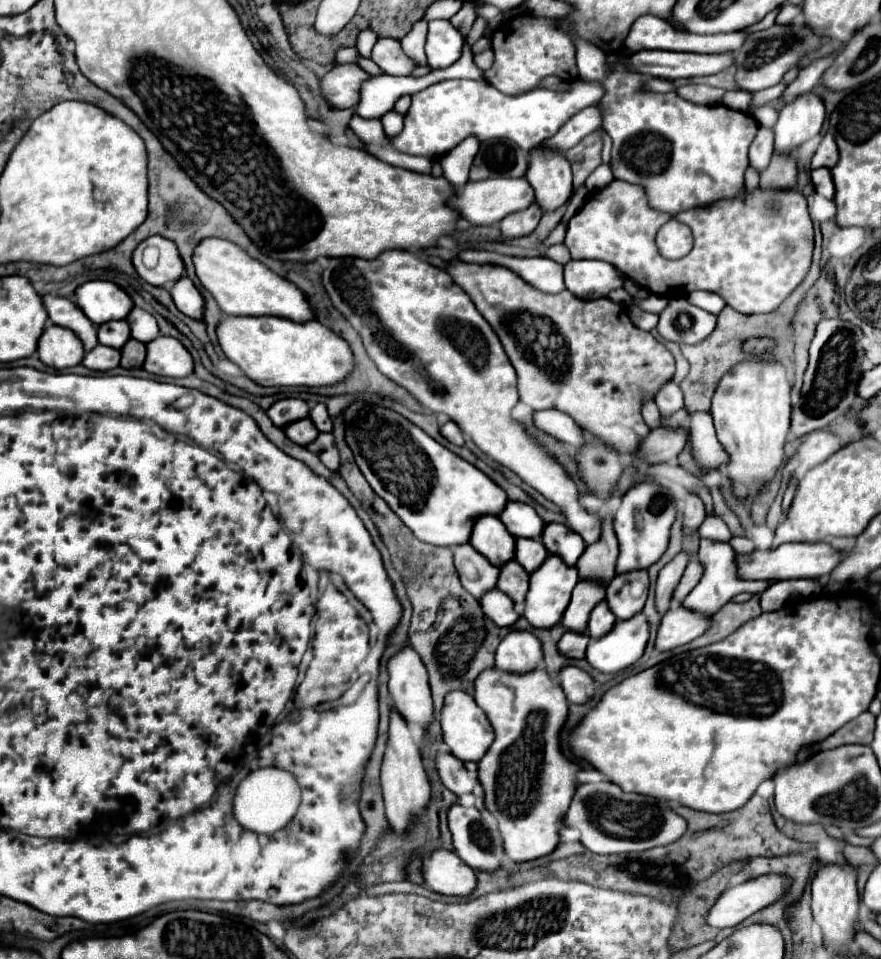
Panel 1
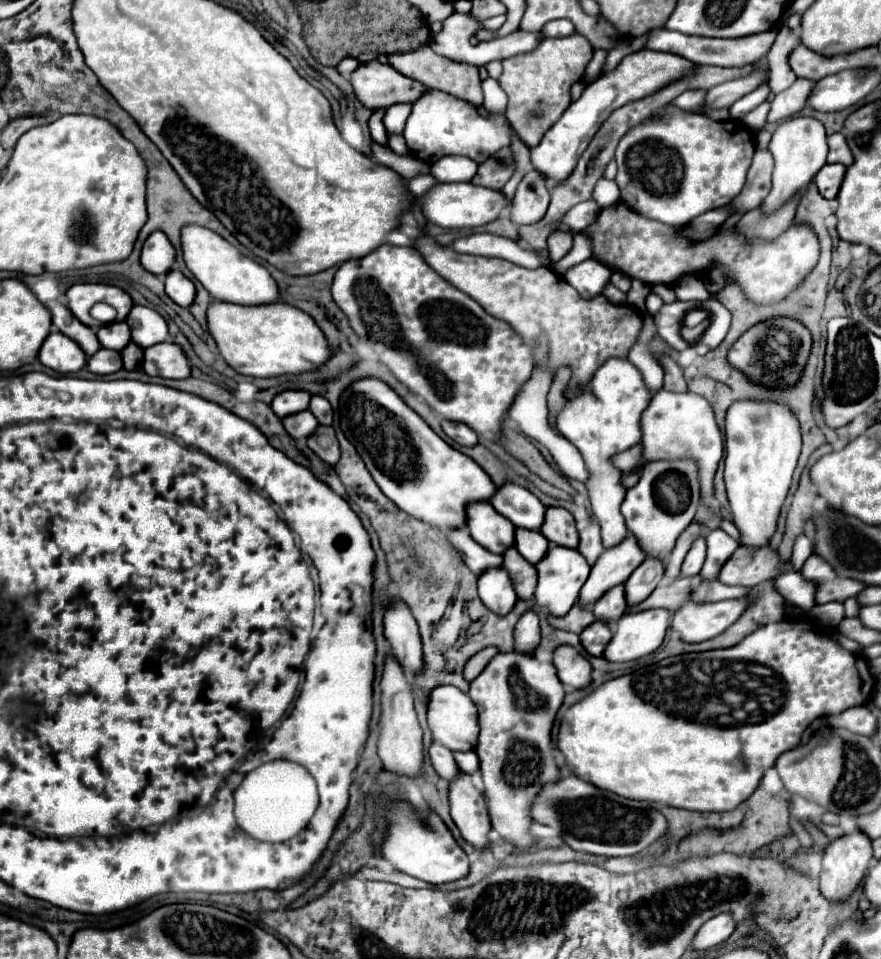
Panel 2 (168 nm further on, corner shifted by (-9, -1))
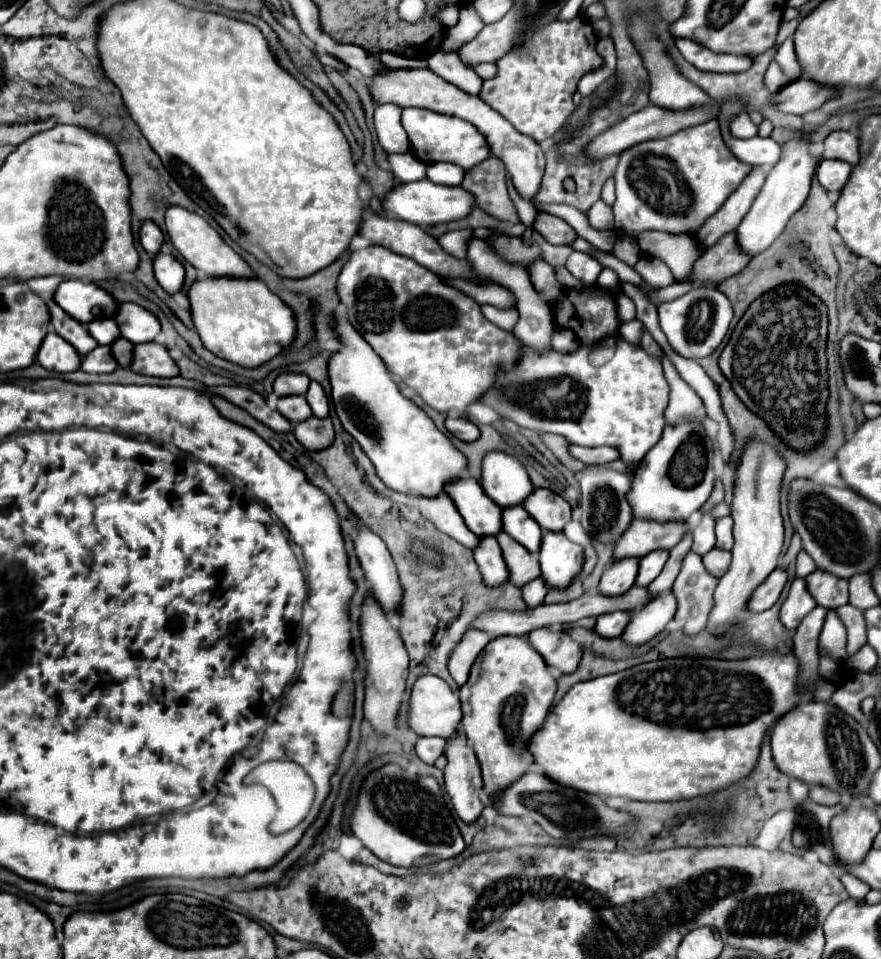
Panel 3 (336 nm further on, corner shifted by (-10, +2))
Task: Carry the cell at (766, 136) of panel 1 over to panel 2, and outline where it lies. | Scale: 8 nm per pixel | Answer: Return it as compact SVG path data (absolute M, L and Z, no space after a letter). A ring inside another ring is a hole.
M757 149L747 175L745 191L741 191L741 199L733 199L735 211L751 211L763 203L763 199L771 191L771 173L773 155L769 153L769 149Z

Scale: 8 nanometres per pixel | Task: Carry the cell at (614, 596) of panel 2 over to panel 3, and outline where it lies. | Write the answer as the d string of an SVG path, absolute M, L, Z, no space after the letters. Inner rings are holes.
M624 558L624 560L614 560L602 580L600 580L600 592L604 596L618 596L634 586L636 574L638 574L638 562L640 558Z

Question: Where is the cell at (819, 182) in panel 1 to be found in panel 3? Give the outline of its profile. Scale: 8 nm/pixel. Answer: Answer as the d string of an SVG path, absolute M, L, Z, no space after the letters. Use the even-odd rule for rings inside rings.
M822 160L818 164L816 176L826 190L842 190L850 178L852 166L842 160Z

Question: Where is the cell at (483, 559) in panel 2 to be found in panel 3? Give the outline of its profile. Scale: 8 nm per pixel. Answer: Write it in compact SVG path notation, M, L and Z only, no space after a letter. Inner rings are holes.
M438 494L432 498L418 496L416 504L422 516L434 522L438 530L446 532L448 536L452 536L454 540L458 540L462 546L470 550L476 548L478 536L474 536L474 532L470 532L466 524L462 524L462 516L458 516L458 510L454 508L454 504L450 504L450 498L446 494Z

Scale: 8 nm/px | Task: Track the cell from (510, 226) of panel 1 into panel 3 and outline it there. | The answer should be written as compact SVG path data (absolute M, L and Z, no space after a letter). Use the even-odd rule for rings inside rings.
M394 70L388 74L380 74L374 78L370 92L378 104L390 102L390 104L398 104L400 108L406 108L406 106L426 108L426 110L434 110L438 114L456 116L460 120L470 122L486 138L490 154L504 162L518 194L534 196L534 192L538 192L538 184L542 182L542 168L544 168L544 152L540 150L538 142L516 132L516 128L510 122L506 122L496 110L492 110L478 96L470 96L470 94L462 92L454 84L436 76L432 70Z

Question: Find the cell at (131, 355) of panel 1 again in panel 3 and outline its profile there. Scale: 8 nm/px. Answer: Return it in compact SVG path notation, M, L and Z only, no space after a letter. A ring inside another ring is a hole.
M118 338L114 340L114 344L110 346L112 348L112 354L116 358L116 362L124 368L130 366L130 360L132 360L132 350L134 350L134 344L130 344L126 338Z

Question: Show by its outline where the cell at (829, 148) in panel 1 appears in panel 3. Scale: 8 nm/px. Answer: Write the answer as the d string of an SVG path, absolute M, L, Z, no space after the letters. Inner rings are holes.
M832 132L824 140L824 158L838 158L848 164L858 164L858 136L852 132Z

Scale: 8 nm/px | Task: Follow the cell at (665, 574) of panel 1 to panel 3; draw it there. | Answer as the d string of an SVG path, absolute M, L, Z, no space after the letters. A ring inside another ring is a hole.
M702 514L700 524L692 530L694 536L694 552L698 552L700 556L704 556L710 548L714 548L716 544L716 536L714 536L714 518L710 514Z

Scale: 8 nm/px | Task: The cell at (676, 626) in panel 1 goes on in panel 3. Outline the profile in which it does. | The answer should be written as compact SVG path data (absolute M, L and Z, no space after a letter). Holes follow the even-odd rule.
M776 568L768 578L766 582L762 582L758 586L758 590L754 592L754 596L750 598L750 604L748 604L748 612L764 612L768 610L770 606L774 606L774 602L778 600L784 584L788 580L788 574L786 570L782 568Z

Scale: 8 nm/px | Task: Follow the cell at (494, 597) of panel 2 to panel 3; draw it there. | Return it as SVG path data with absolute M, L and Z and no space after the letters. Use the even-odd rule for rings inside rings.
M482 536L474 548L474 560L486 580L486 584L502 584L508 580L506 564L502 564L502 550L494 536Z

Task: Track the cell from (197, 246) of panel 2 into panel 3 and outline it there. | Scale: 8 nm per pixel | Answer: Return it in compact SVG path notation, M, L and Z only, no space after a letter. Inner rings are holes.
M170 206L164 214L166 232L176 250L198 270L200 276L254 276L250 266L222 240L222 236L198 214L182 206Z

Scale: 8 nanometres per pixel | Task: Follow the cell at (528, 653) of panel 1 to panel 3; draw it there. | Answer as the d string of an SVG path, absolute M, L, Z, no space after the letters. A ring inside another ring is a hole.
M542 576L530 580L528 584L522 586L522 594L524 594L524 602L528 606L540 606L544 602L544 596L548 592L548 584L542 580Z

